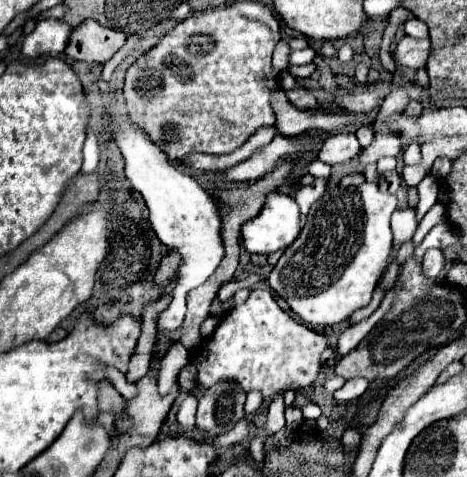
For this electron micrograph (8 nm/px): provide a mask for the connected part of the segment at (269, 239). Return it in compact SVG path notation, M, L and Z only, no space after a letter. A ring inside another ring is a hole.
M272 191L266 197L264 207L256 219L250 219L242 227L244 247L250 253L270 255L282 247L292 245L300 233L300 211L290 195Z

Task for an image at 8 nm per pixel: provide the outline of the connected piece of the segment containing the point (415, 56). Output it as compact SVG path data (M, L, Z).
M402 37L398 45L392 51L392 59L396 67L410 67L410 69L420 69L426 65L430 55L430 41L426 39L414 39L414 37Z

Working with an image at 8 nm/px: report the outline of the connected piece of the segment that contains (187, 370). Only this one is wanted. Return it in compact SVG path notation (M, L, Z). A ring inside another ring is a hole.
M186 365L182 371L180 371L180 375L178 375L178 383L180 383L180 387L182 389L186 389L188 393L194 389L194 385L196 385L196 381L194 381L194 367L192 365Z

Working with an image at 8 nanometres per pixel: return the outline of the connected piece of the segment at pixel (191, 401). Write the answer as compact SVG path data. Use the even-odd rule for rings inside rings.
M188 395L188 397L182 401L182 405L180 405L180 409L178 409L178 423L180 423L182 427L188 427L188 429L194 427L196 405L198 405L198 399L196 399L194 395Z

